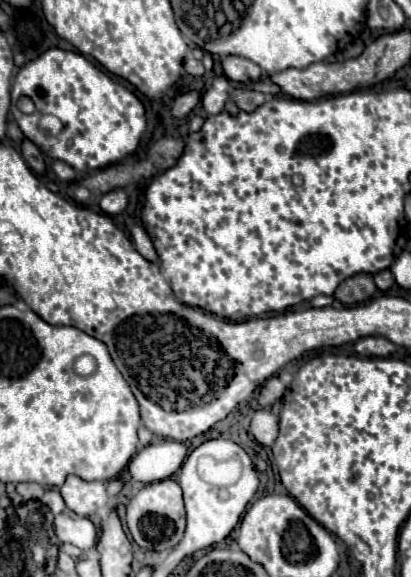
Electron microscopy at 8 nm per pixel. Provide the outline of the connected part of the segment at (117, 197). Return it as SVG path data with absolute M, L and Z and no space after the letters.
M120 188L120 190L112 190L108 194L102 196L100 200L100 208L104 214L108 216L116 216L116 214L122 214L128 206L128 194Z

